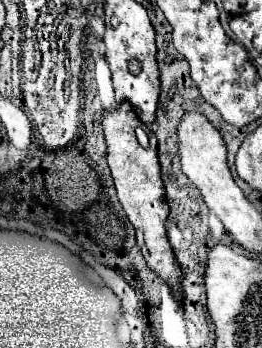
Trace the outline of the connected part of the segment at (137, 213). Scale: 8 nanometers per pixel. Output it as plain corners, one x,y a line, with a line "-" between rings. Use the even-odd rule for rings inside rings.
119,104
113,110
105,112
101,118
101,124
103,124
103,132
105,132
105,142
107,142
107,162
111,168
111,176
113,176
115,188
117,188
119,202
121,202
127,218
135,226
137,244
139,244
147,264
159,276
163,276
163,280
169,284
173,294
179,296
181,270
179,270
173,248
165,234
165,220
169,216
169,206
165,200
165,188
161,182
161,170
159,170
159,162
157,162
155,134
151,132
151,128
147,124
143,124
137,118
137,114
133,112
133,108
129,108
129,104
-
137,126
141,126
145,132
149,132
149,142
151,142
149,148
143,148
137,142
137,138
135,138

